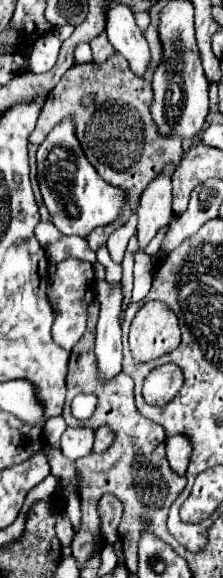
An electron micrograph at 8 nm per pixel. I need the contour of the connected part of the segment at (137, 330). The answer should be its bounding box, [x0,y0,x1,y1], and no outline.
[130,301,180,361]

